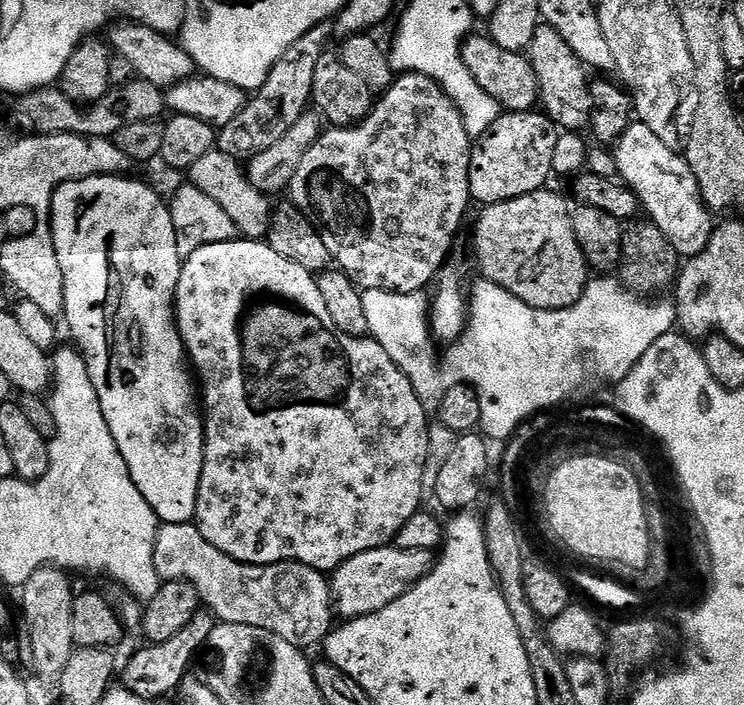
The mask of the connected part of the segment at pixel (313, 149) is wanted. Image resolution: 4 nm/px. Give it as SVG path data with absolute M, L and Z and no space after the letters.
M406 72L397 75L392 85L373 103L372 113L361 124L353 128L329 127L321 131L320 137L306 150L306 158L298 162L298 170L290 185L291 203L299 208L302 215L318 230L322 242L326 242L329 257L343 271L347 272L357 285L364 290L382 290L383 292L423 293L428 283L435 281L440 275L440 269L449 263L448 255L452 252L452 243L464 224L464 215L468 212L468 204L473 203L470 194L470 158L472 157L473 137L469 136L462 114L437 80L431 80L417 72Z

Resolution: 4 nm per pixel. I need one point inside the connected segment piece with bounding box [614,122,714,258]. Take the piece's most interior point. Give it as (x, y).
(661, 179)

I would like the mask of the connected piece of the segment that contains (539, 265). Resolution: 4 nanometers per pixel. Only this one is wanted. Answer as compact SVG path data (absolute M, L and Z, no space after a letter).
M556 192L522 194L501 204L489 204L476 224L479 275L502 286L531 308L569 308L590 283L590 265L575 236L573 209Z

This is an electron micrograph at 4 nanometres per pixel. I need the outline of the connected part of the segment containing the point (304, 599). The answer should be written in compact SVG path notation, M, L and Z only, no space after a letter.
M161 523L156 533L154 546L154 566L161 581L185 580L198 590L203 607L215 614L217 621L241 623L253 630L261 628L264 632L273 632L277 641L293 644L303 650L310 649L311 644L319 645L330 631L328 608L330 612L330 580L323 572L305 564L243 564L210 546L202 538L200 529L195 523L166 524Z

